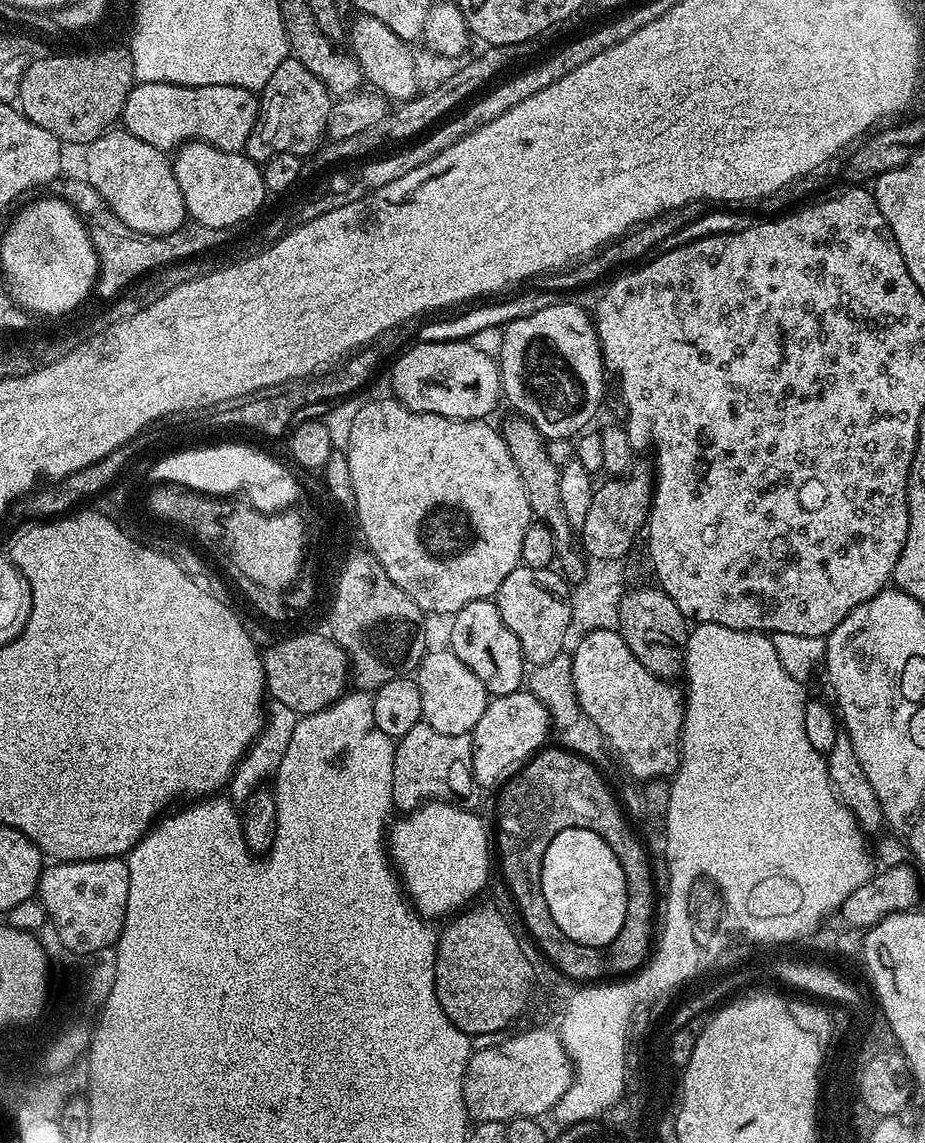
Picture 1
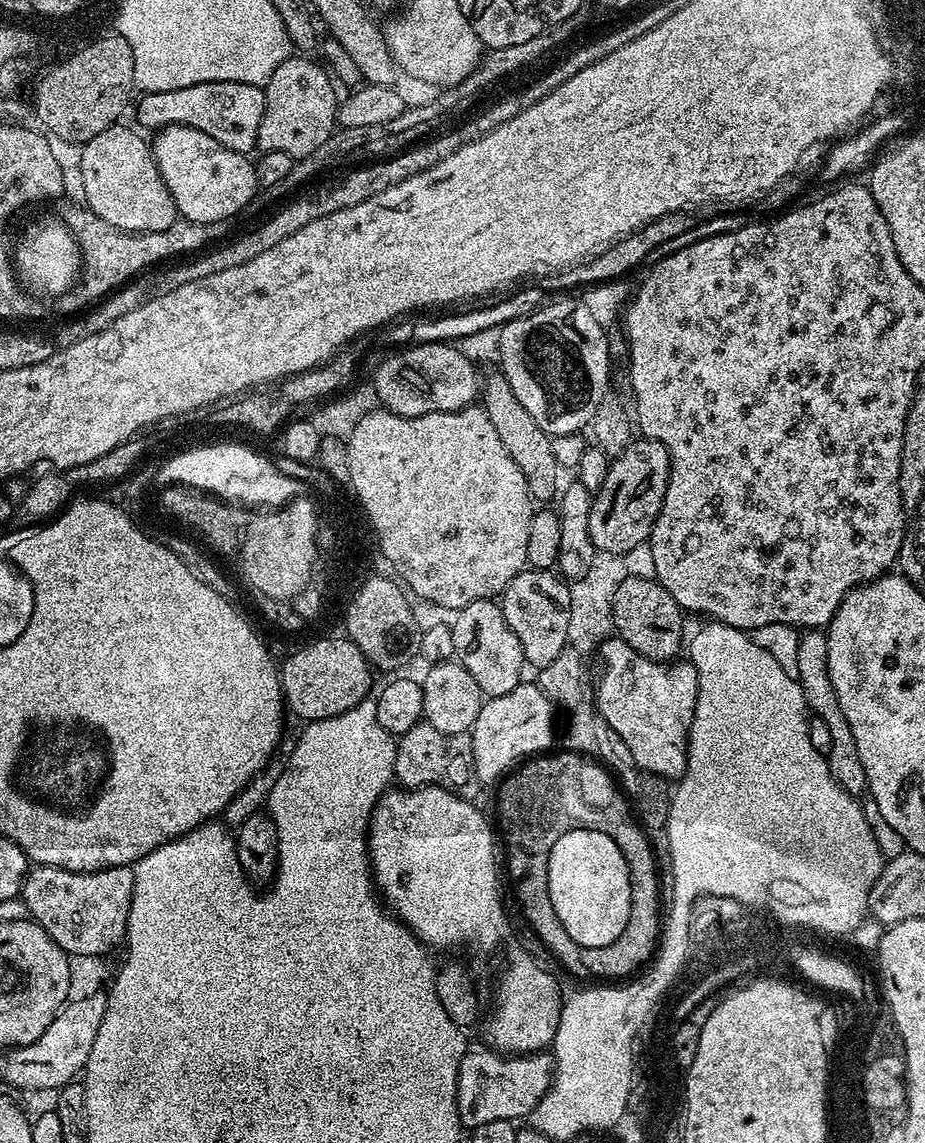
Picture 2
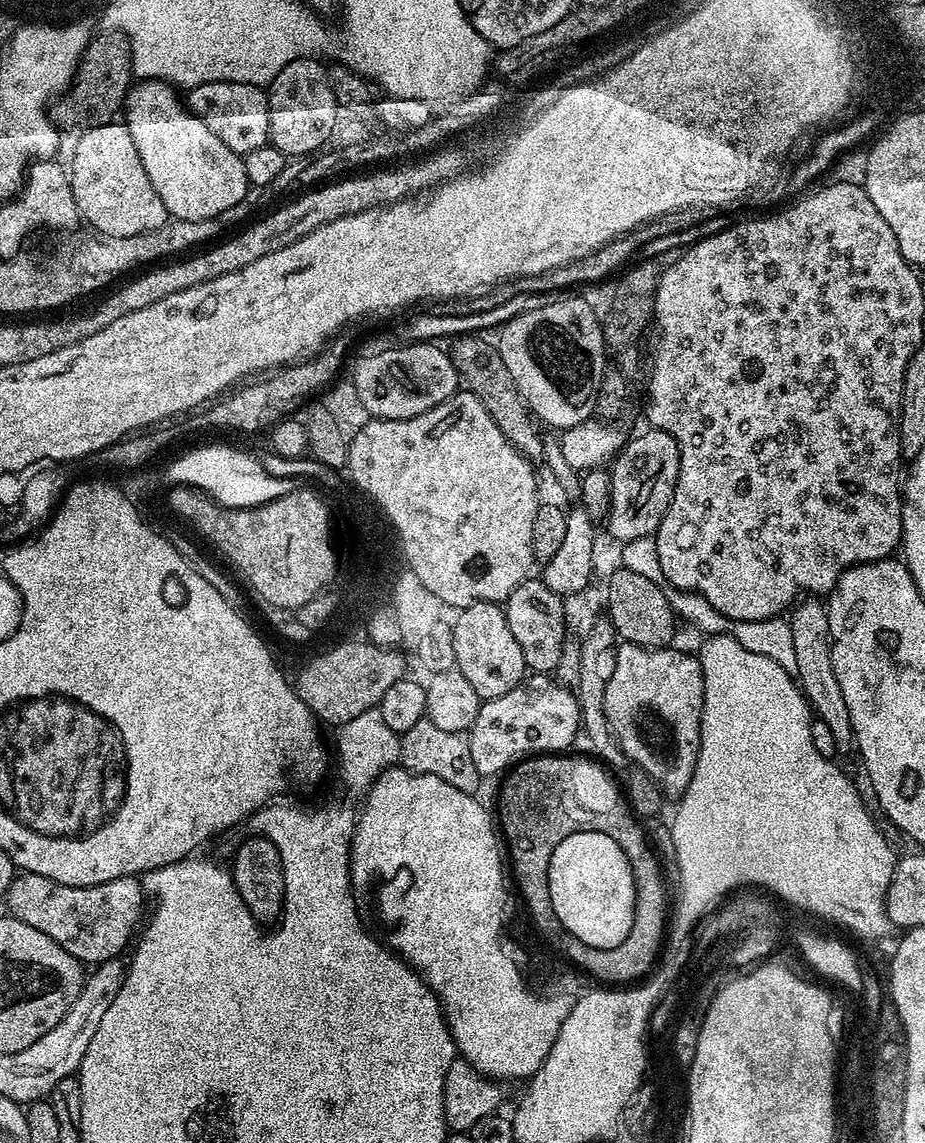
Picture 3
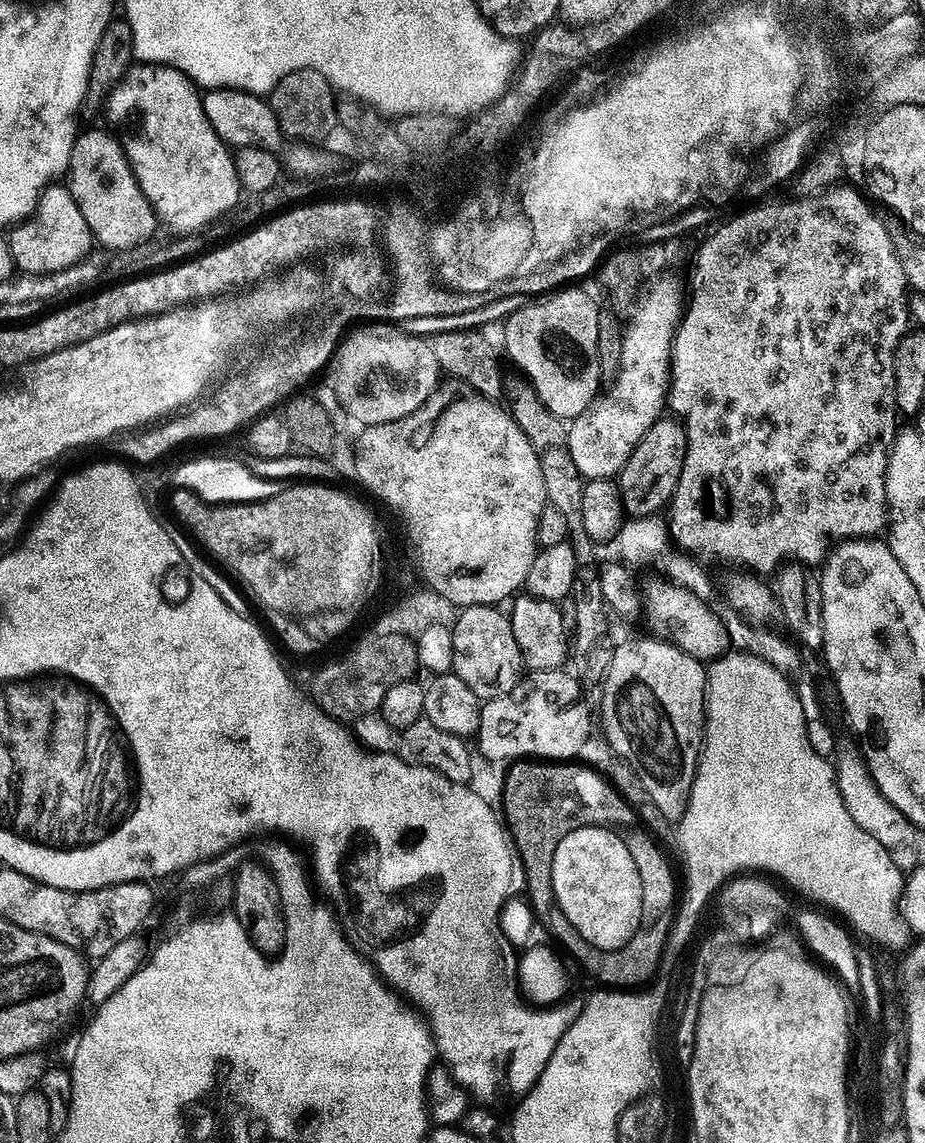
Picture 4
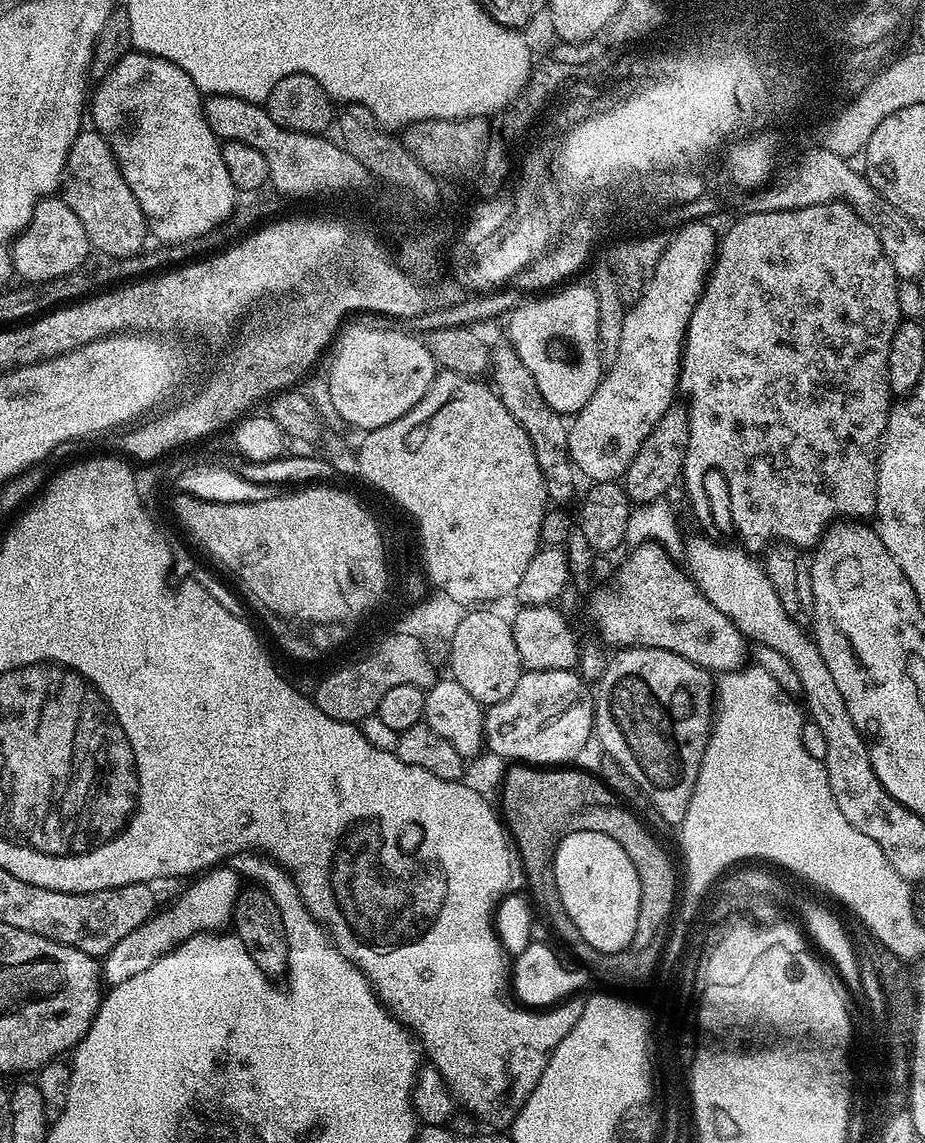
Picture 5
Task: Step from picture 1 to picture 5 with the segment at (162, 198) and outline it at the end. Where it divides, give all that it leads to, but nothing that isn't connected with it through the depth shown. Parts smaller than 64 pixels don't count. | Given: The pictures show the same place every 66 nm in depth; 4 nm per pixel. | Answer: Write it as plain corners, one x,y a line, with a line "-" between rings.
82,130
74,138
64,167
62,199
74,214
78,214
78,222
82,222
82,230
86,230
89,245
97,253
123,257
145,251
144,239
150,236
148,221
130,186
126,186
110,146
99,132

